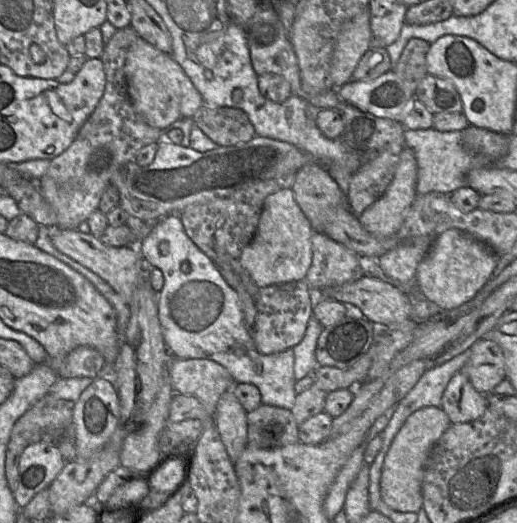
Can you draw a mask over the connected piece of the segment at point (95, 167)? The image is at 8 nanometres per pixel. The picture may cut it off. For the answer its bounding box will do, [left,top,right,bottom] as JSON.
[33,26,162,229]

